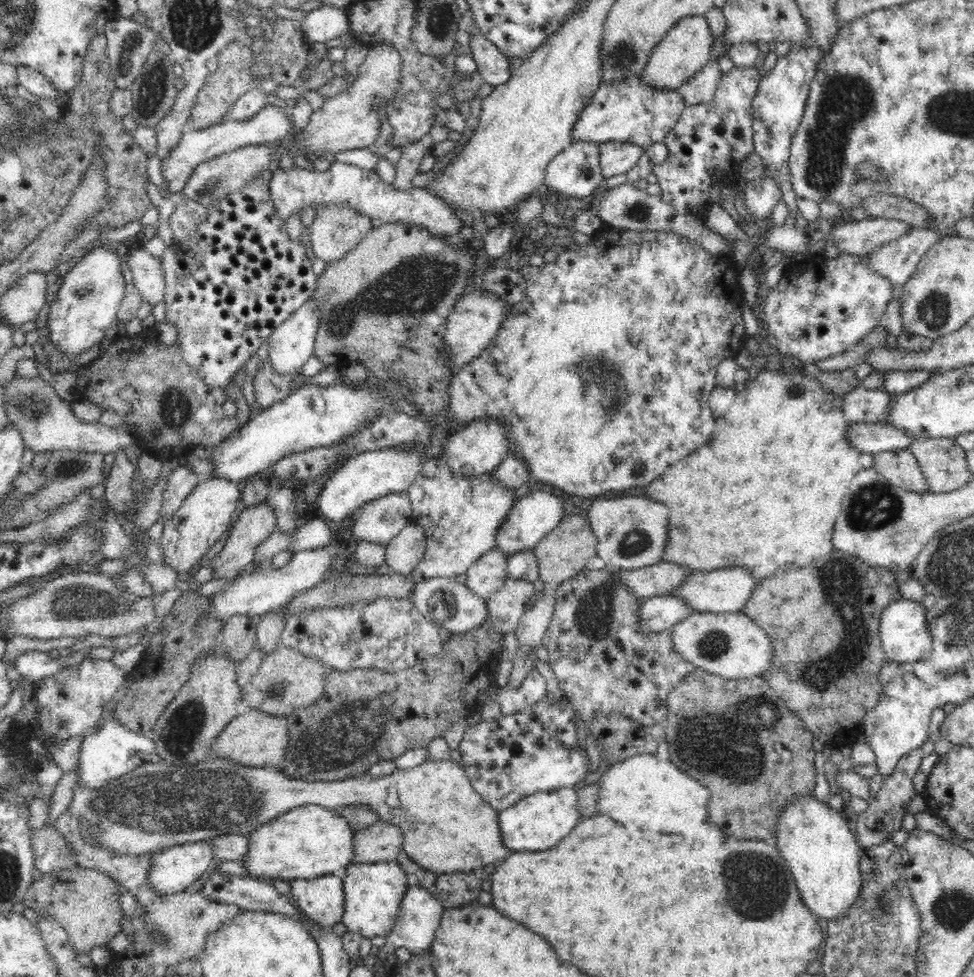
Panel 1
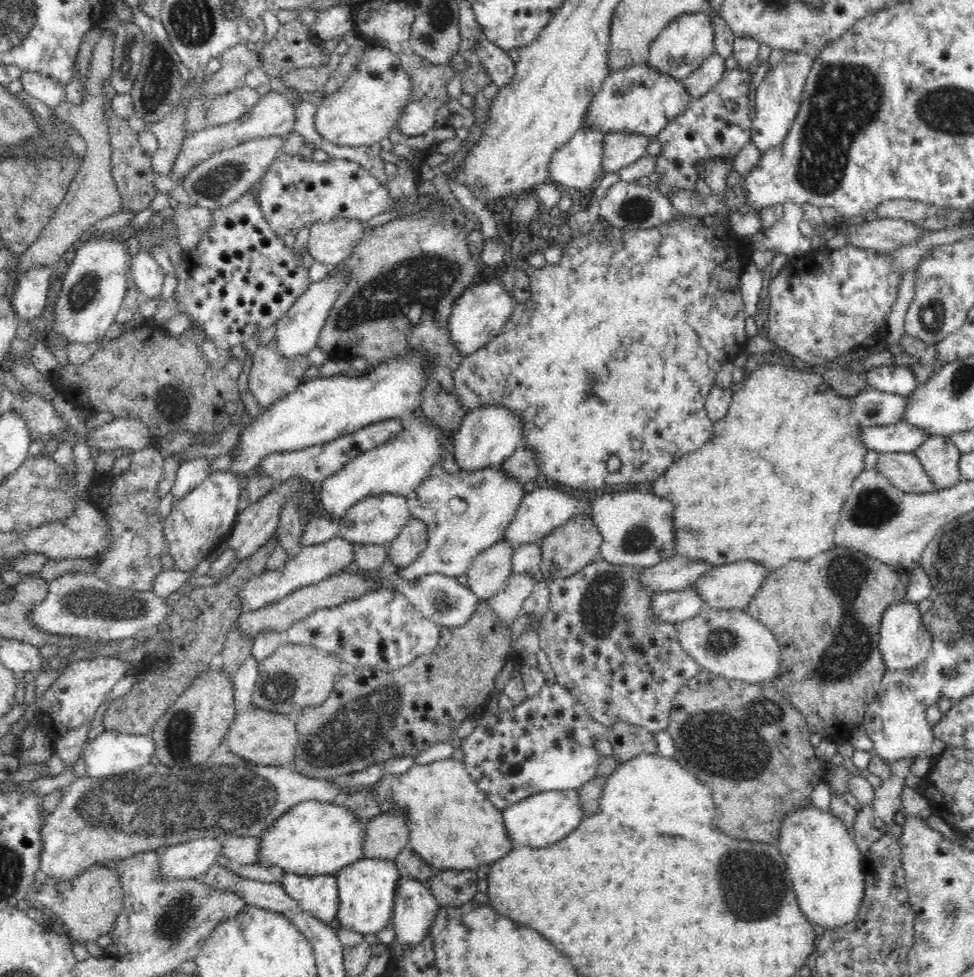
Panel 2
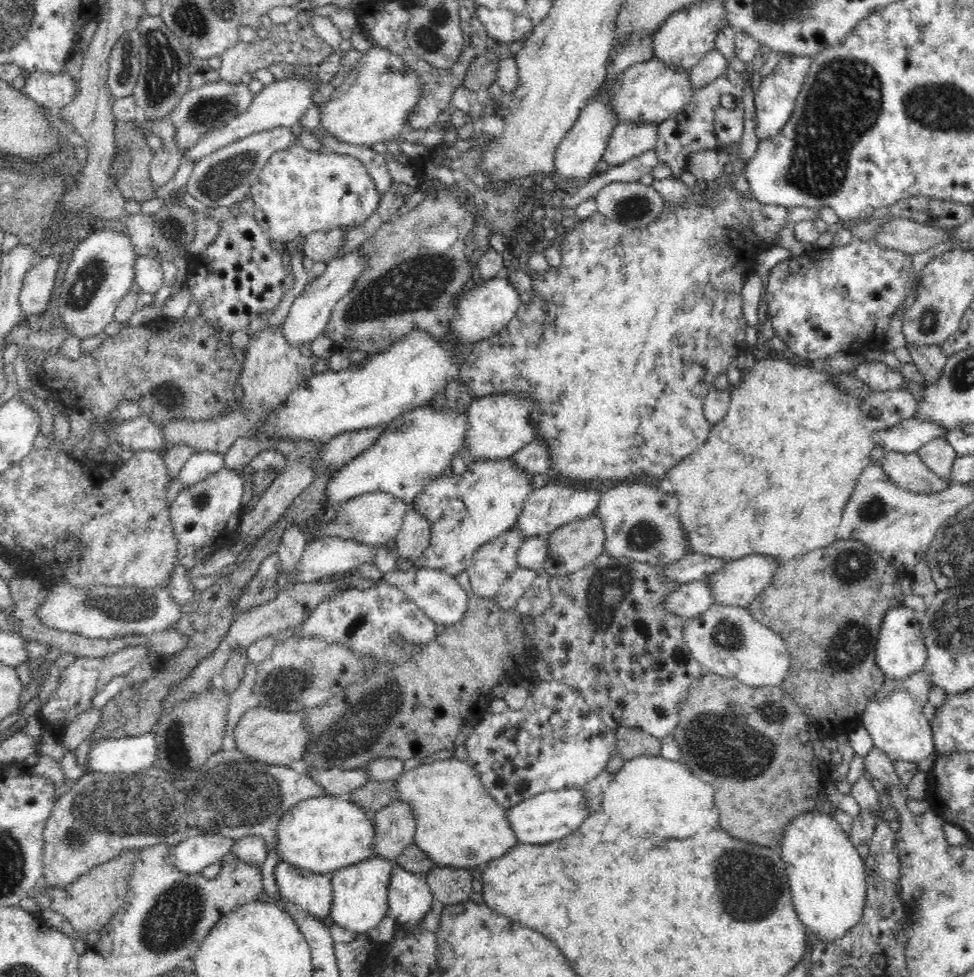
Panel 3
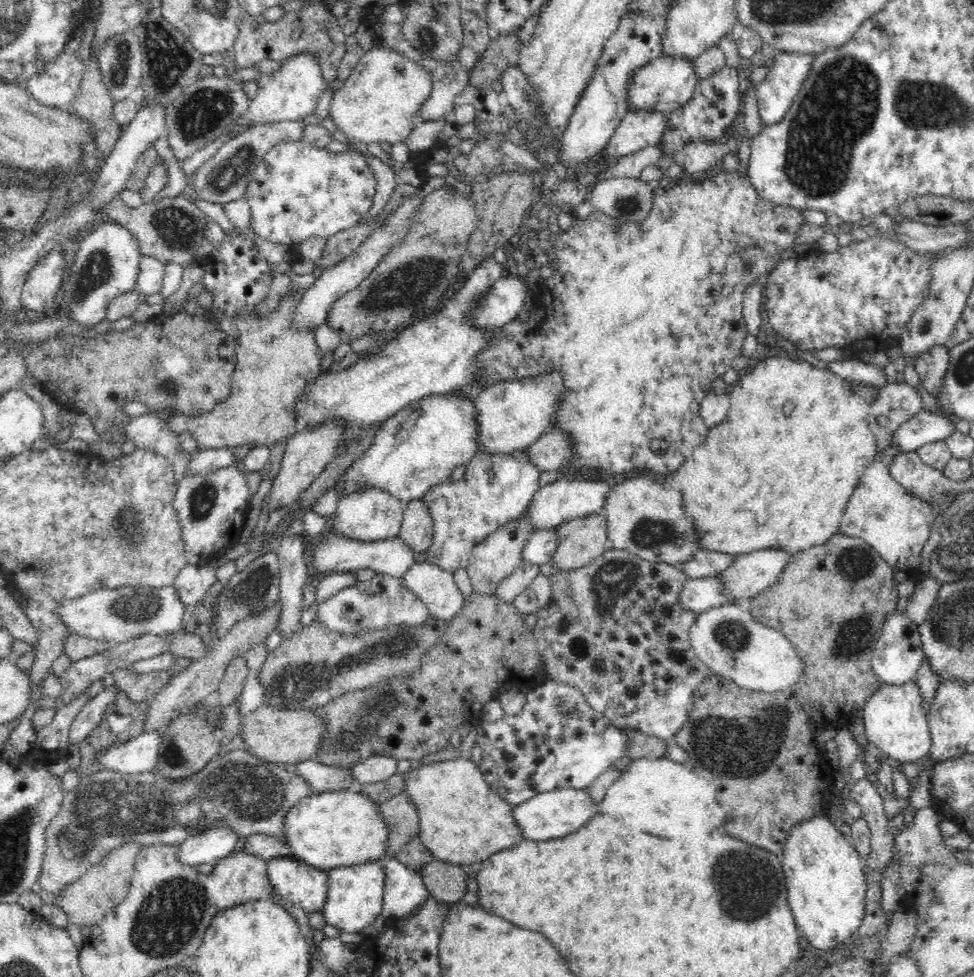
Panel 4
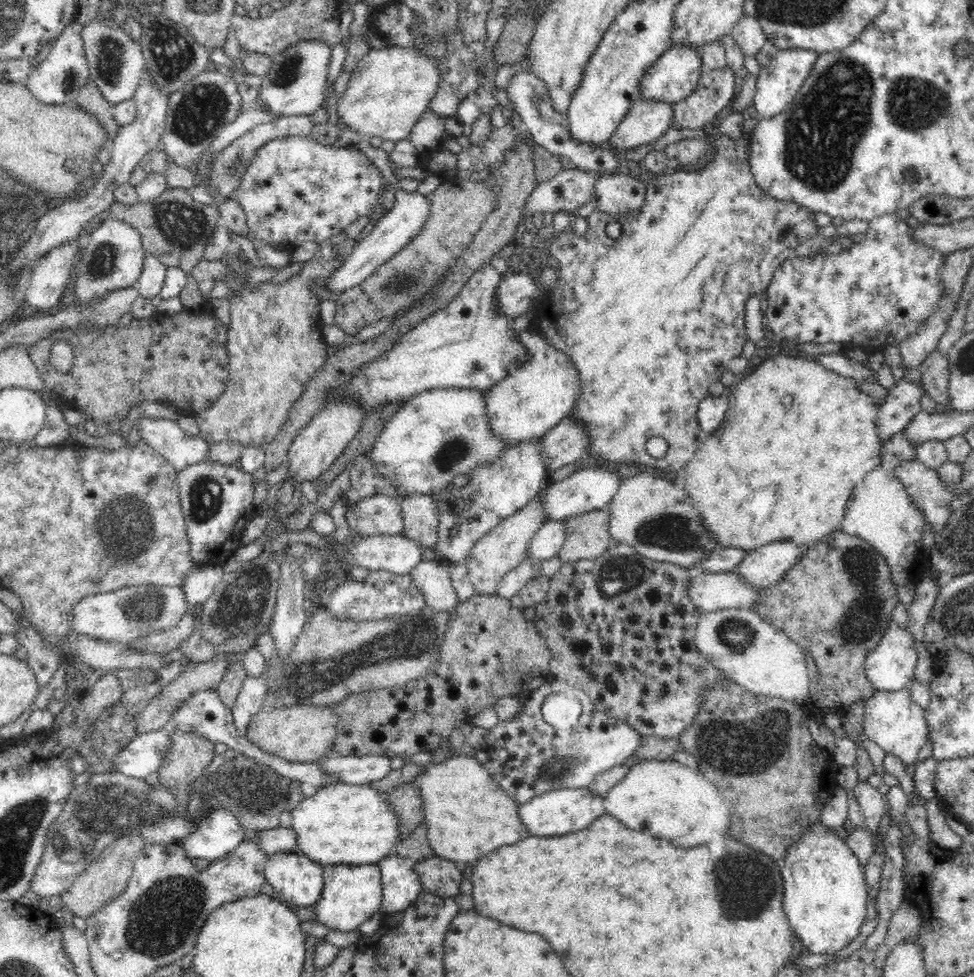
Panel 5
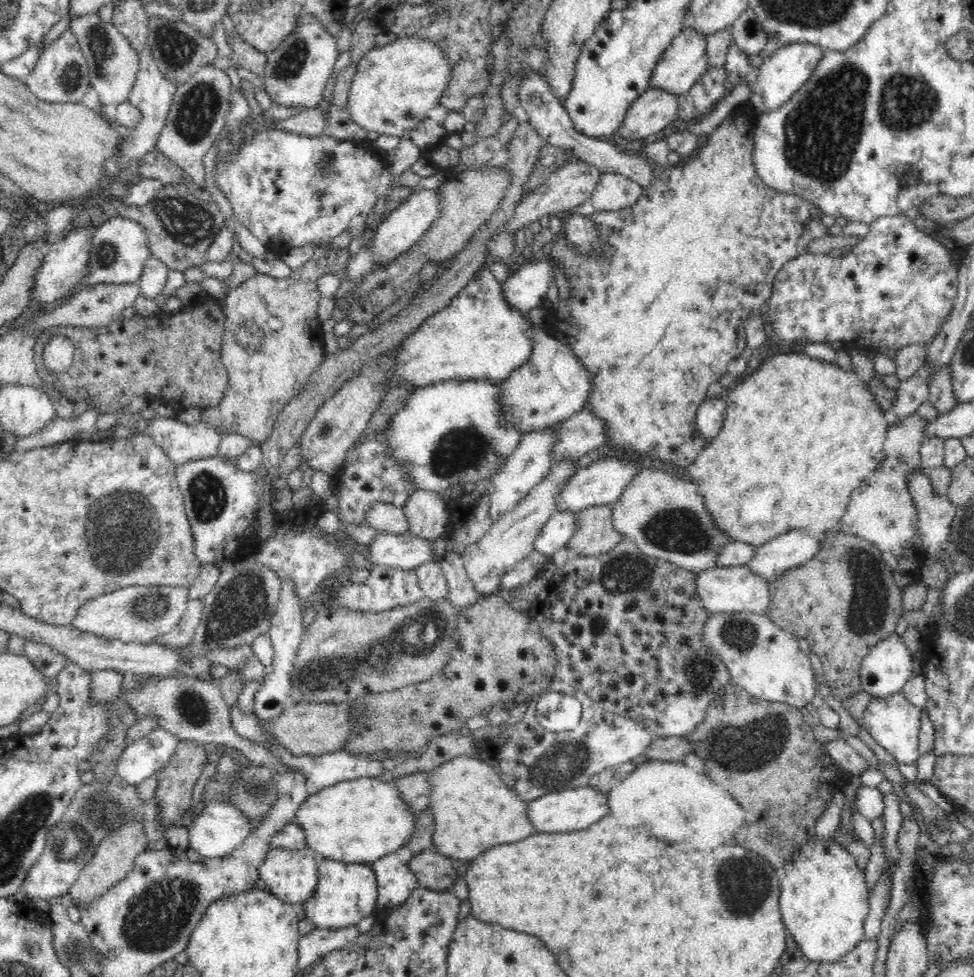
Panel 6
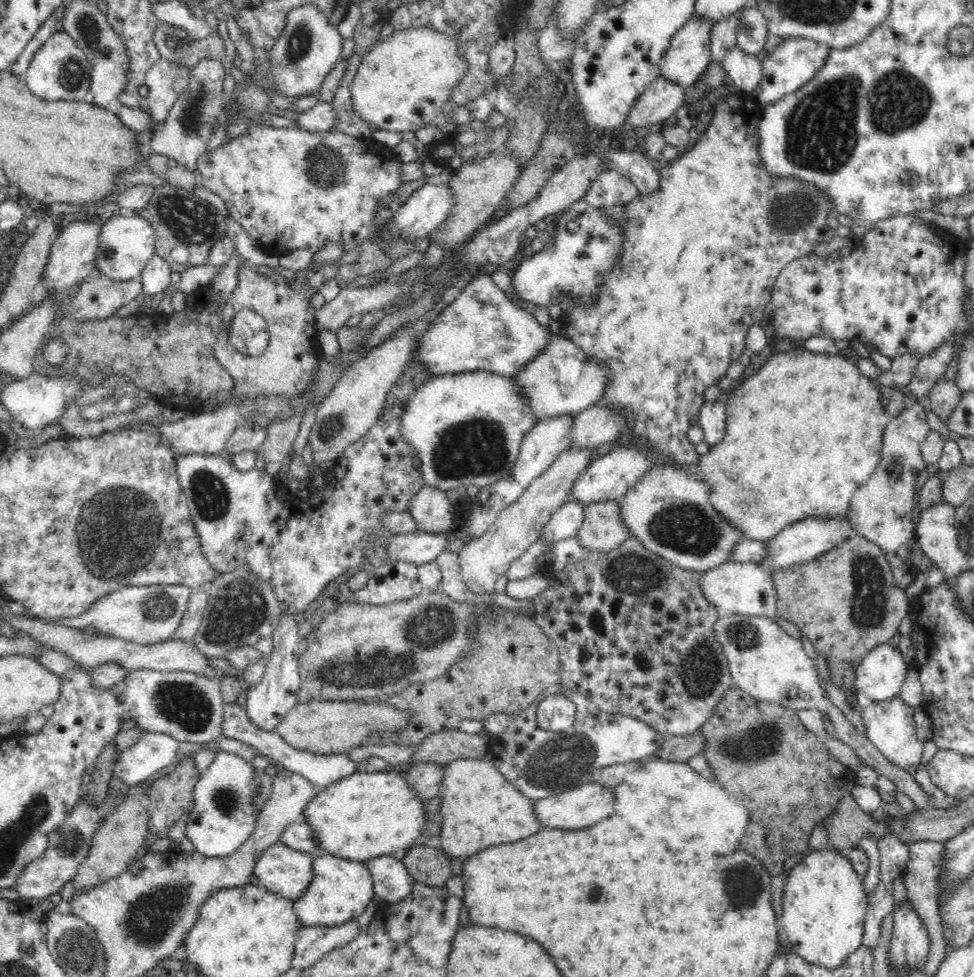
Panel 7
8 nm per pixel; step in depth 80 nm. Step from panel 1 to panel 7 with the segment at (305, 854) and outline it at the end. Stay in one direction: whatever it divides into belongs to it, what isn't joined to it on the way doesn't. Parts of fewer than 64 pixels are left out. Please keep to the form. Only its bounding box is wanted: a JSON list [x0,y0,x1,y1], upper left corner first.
[303,767,426,863]

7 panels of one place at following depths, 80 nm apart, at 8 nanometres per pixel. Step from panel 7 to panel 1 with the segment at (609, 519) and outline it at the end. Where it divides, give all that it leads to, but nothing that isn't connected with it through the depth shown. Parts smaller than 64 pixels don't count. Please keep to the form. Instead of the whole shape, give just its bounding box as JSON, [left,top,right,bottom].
[533,515,598,587]

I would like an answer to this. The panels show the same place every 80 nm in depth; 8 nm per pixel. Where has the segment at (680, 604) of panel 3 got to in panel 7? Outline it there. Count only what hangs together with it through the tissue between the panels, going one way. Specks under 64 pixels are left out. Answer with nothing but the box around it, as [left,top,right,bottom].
[700,561,777,620]

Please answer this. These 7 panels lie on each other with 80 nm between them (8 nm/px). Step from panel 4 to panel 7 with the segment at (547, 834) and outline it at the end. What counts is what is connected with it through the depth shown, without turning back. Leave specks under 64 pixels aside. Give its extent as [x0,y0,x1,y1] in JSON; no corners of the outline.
[534,780,614,830]

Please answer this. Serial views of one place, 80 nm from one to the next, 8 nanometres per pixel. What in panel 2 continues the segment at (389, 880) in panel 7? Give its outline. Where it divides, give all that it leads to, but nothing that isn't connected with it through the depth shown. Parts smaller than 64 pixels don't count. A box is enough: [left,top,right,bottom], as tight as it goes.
[394,877,441,948]

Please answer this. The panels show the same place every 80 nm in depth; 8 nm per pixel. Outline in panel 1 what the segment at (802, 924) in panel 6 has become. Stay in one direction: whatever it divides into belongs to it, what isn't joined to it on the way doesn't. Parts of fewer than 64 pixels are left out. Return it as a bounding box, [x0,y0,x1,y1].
[776,795,861,918]

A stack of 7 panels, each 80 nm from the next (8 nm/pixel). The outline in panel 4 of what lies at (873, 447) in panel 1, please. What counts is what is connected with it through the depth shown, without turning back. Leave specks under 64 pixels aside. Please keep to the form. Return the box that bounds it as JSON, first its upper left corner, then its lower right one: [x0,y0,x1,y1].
[890,409,955,452]

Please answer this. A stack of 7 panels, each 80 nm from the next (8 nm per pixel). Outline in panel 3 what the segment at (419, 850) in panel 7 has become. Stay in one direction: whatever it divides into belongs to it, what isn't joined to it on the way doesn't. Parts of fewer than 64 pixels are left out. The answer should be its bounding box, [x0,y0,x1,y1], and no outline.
[423,866,472,905]

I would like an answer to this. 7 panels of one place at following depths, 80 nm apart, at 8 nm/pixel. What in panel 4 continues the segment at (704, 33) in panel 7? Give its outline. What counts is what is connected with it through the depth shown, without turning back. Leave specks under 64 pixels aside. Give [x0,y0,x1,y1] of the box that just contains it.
[628,54,699,114]

